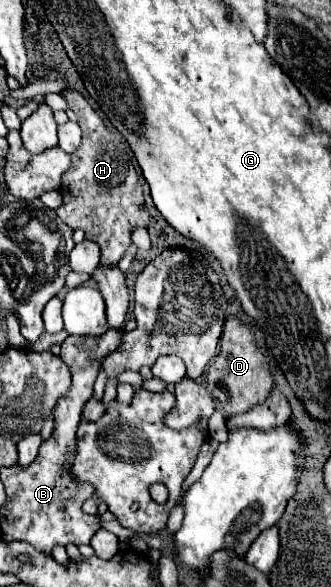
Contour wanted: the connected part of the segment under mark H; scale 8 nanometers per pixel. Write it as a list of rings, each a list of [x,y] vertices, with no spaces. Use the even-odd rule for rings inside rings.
[[[67,90],[63,96],[69,108],[77,114],[77,122],[83,130],[83,142],[73,152],[71,170],[63,176],[63,184],[59,188],[63,194],[63,206],[55,212],[69,228],[81,228],[85,238],[99,244],[103,266],[117,266],[131,246],[133,226],[149,224],[143,190],[133,166],[133,152],[125,138],[109,126],[79,92]]]

